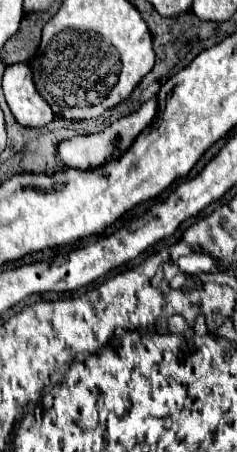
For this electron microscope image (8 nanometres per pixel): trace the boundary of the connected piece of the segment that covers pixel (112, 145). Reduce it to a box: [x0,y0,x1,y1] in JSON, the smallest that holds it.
[58,95,158,169]

